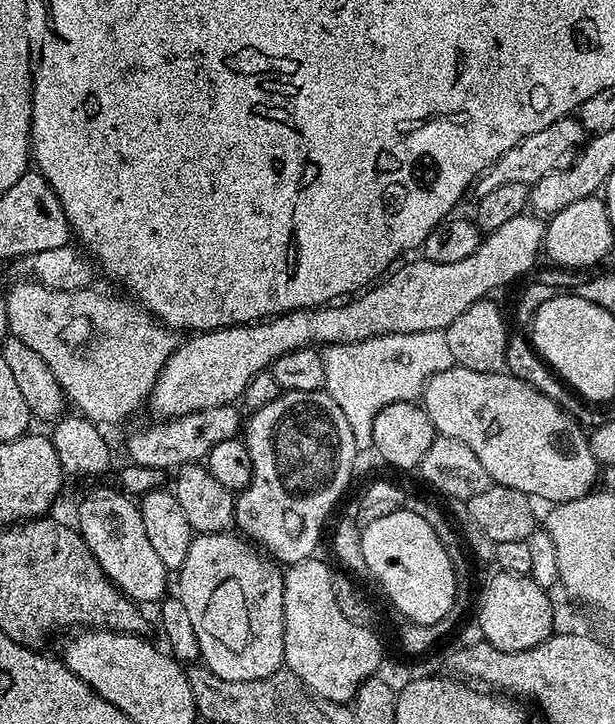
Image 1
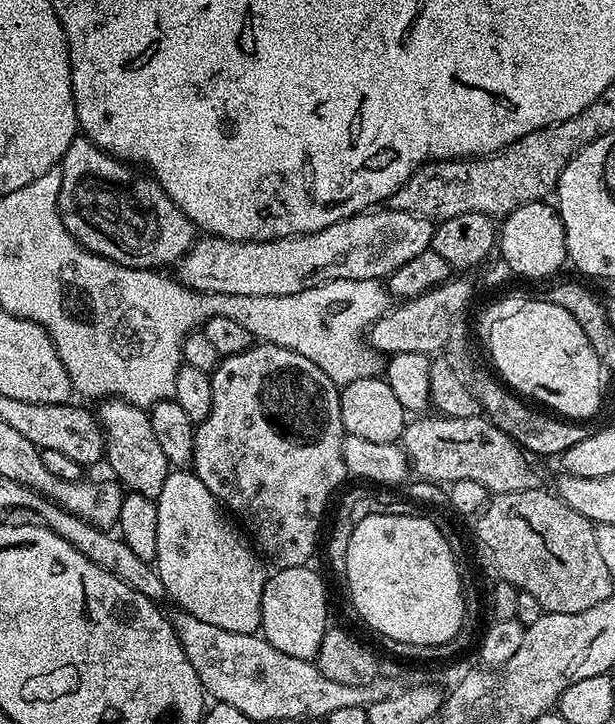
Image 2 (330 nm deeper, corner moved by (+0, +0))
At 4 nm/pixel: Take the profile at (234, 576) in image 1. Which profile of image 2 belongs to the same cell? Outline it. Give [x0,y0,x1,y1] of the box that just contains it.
[154,470,266,634]

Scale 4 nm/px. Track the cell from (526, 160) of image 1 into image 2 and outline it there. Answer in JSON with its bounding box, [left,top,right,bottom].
[178,206,434,296]

